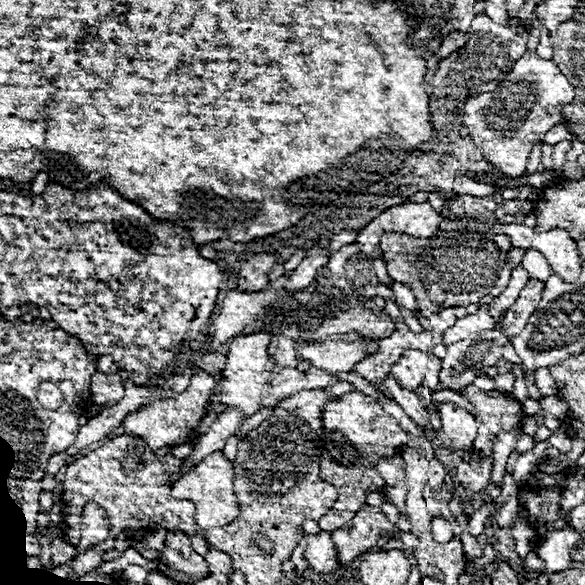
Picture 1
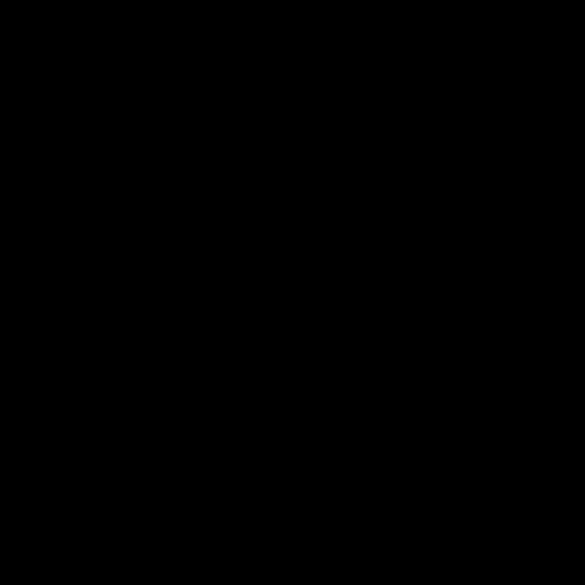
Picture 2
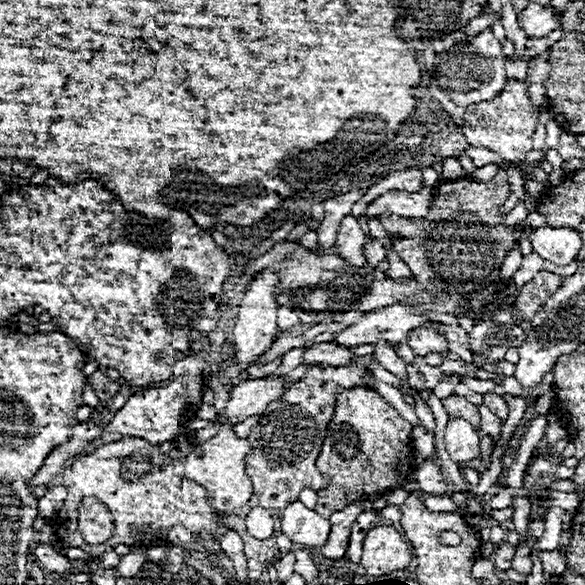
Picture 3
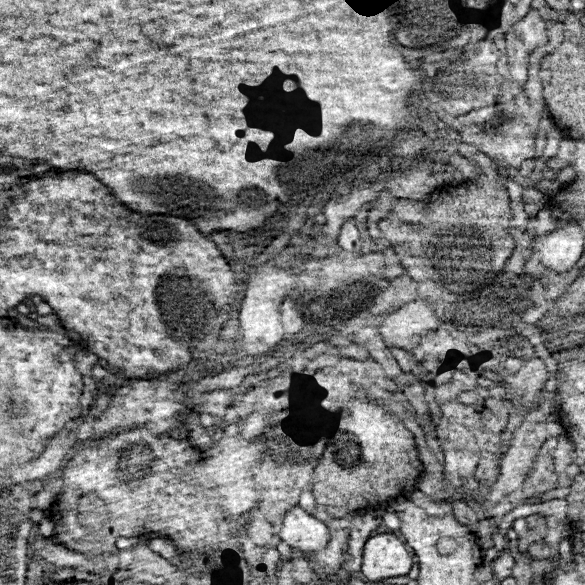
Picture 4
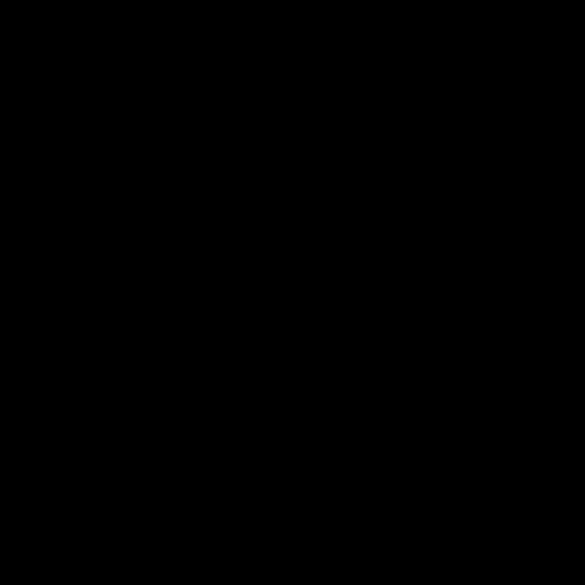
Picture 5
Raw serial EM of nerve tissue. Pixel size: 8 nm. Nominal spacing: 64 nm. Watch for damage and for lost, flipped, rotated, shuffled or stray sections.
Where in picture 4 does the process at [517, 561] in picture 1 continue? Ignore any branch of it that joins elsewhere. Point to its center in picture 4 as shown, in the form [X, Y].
[502, 568]

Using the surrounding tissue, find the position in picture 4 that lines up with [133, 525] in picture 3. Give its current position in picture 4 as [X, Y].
[132, 517]

